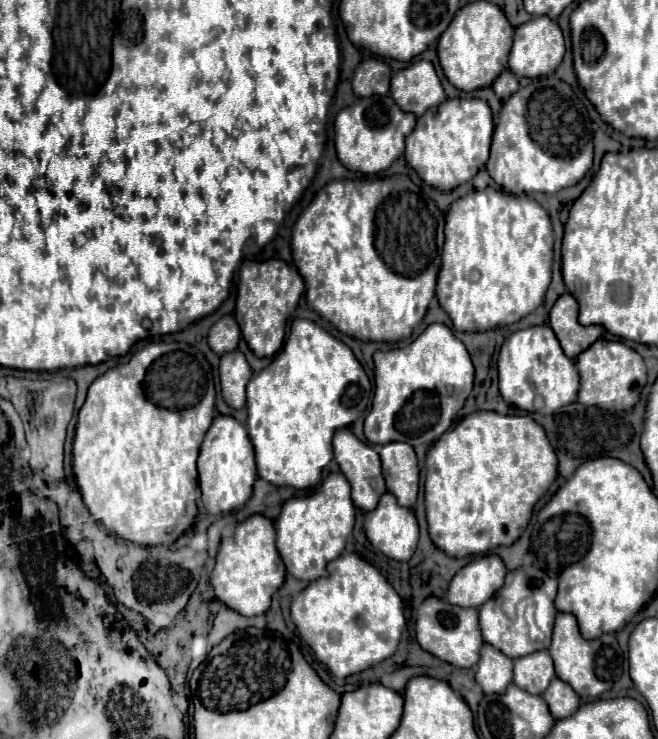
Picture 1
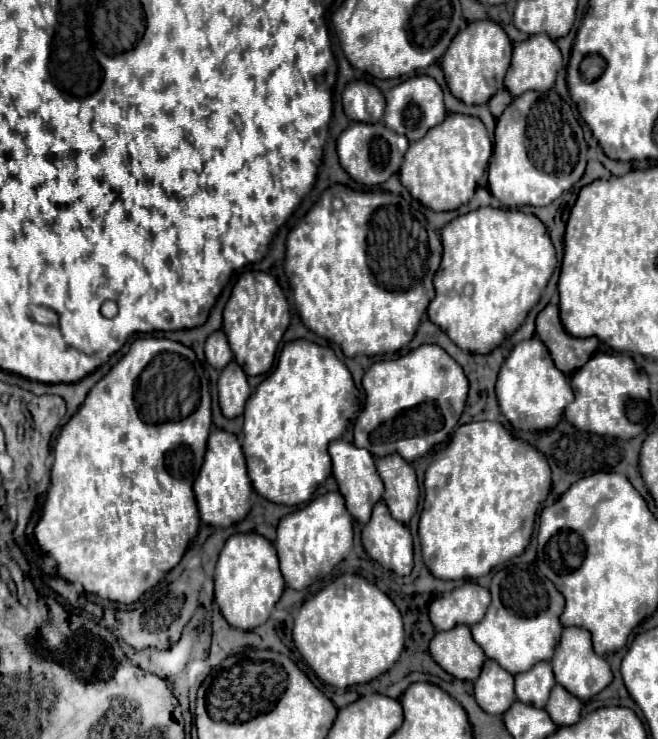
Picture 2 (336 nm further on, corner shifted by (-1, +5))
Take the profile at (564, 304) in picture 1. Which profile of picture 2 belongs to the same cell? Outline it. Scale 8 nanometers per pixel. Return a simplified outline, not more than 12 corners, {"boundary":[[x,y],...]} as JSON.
{"boundary":[[559,306],[537,316],[537,336],[557,368],[571,376],[597,350],[597,338],[575,338]]}

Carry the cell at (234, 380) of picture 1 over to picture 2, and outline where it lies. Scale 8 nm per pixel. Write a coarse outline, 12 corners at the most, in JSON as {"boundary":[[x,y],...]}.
{"boundary":[[233,360],[219,376],[225,418],[243,412],[251,394],[247,374]]}

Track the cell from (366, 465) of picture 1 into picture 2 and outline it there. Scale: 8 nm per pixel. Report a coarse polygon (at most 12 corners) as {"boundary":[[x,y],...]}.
{"boundary":[[329,444],[351,516],[365,524],[385,486],[369,450]]}

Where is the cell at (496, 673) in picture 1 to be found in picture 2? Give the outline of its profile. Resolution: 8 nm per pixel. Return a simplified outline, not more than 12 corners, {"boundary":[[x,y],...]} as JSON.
{"boundary":[[485,660],[475,680],[477,704],[501,714],[515,700],[513,676]]}

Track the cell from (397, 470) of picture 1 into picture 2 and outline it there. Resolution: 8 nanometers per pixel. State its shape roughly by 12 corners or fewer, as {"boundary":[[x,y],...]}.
{"boundary":[[397,452],[377,458],[383,500],[407,524],[417,510],[413,466]]}

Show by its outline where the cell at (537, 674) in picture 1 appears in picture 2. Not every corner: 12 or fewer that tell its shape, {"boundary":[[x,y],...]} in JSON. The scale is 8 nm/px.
{"boundary":[[549,662],[515,676],[521,702],[543,708],[555,686]]}

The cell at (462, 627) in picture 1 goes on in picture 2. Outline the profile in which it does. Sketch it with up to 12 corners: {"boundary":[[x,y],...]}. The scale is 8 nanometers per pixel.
{"boundary":[[465,624],[437,630],[429,652],[445,672],[475,680],[485,652]]}

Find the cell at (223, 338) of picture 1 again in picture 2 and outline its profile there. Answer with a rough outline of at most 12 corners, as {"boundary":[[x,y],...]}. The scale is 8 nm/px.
{"boundary":[[217,330],[207,338],[205,356],[217,370],[233,360],[227,336]]}

